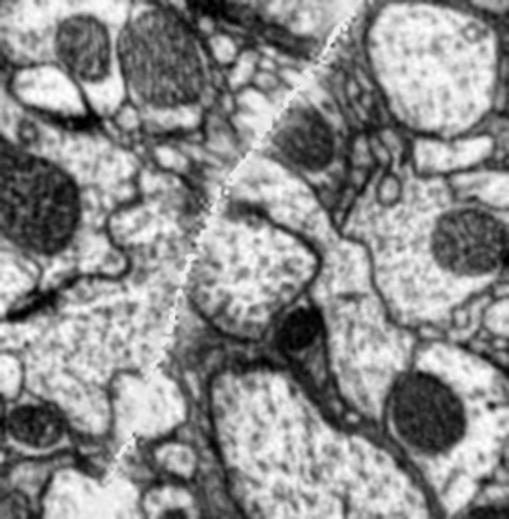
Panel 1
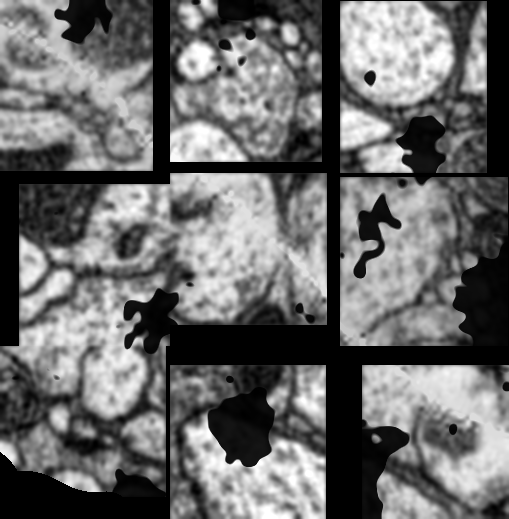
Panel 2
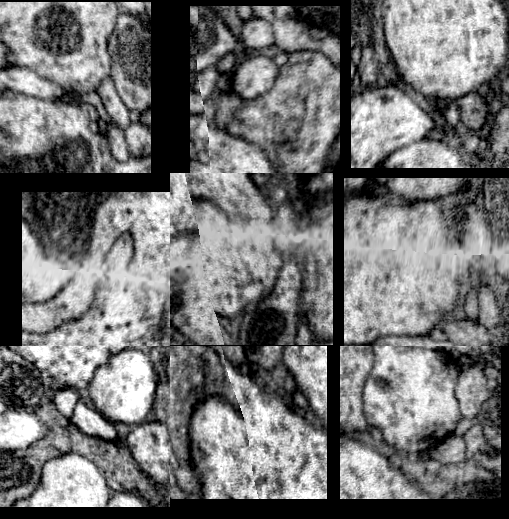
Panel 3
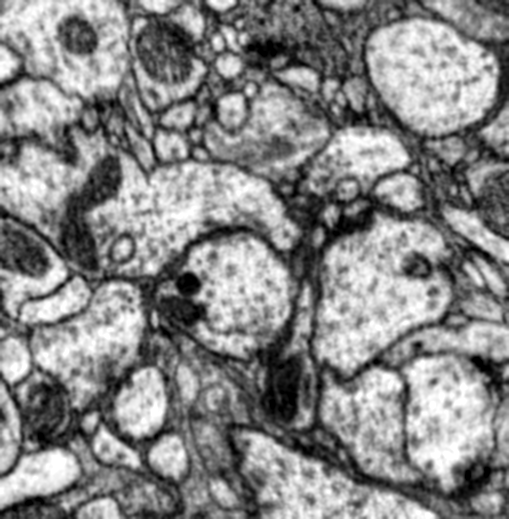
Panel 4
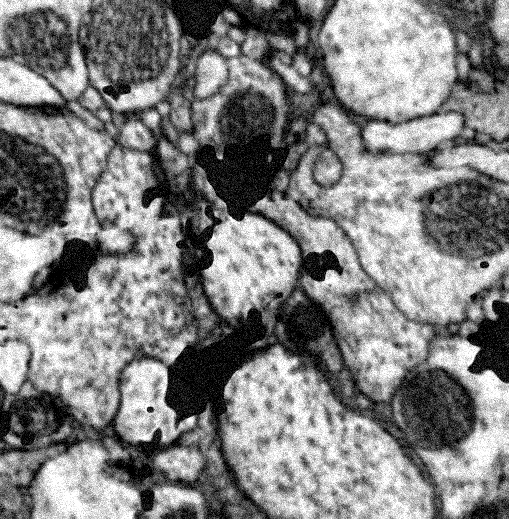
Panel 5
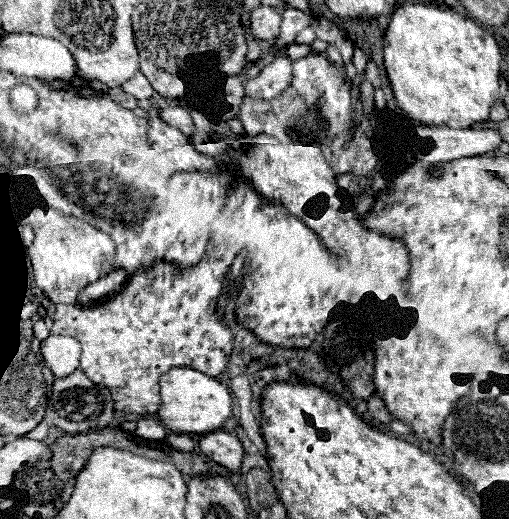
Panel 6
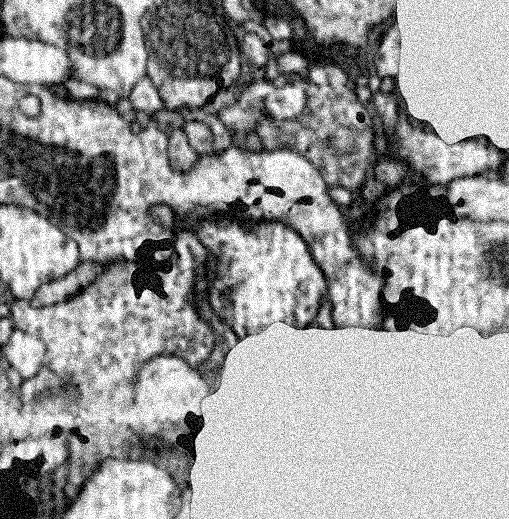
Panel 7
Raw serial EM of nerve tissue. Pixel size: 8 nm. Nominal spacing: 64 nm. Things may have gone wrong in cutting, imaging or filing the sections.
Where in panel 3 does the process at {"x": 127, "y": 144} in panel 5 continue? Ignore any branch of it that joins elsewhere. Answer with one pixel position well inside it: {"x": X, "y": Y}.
{"x": 141, "y": 141}

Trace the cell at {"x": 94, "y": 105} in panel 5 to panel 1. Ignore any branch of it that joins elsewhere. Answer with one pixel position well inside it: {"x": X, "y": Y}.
{"x": 130, "y": 119}

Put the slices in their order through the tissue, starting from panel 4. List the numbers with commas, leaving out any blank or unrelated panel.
4, 3, 2, 7, 6, 1, 5

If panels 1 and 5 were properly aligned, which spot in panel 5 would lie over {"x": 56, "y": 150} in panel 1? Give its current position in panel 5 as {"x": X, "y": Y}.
{"x": 34, "y": 132}

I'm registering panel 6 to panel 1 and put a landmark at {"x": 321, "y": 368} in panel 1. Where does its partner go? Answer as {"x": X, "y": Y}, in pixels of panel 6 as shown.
{"x": 372, "y": 379}

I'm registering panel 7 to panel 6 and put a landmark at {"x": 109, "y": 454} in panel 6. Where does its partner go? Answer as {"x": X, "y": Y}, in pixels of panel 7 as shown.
{"x": 103, "y": 459}

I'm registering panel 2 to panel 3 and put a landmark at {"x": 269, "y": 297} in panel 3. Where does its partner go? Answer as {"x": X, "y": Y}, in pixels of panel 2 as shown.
{"x": 264, "y": 301}

